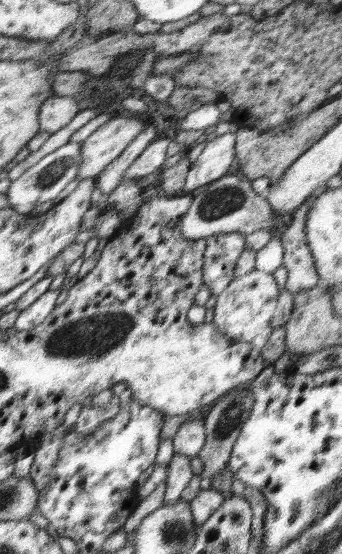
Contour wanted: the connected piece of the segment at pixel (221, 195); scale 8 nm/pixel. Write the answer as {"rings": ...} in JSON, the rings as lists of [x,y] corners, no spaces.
{"rings":[[[242,174],[227,175],[217,181],[208,183],[192,191],[193,203],[191,209],[185,214],[181,222],[181,232],[185,239],[207,239],[217,233],[242,233],[244,236],[261,230],[261,228],[273,228],[278,236],[286,227],[287,221],[283,217],[279,219],[271,205],[267,203],[265,195],[258,194],[251,187],[252,181]]]}

